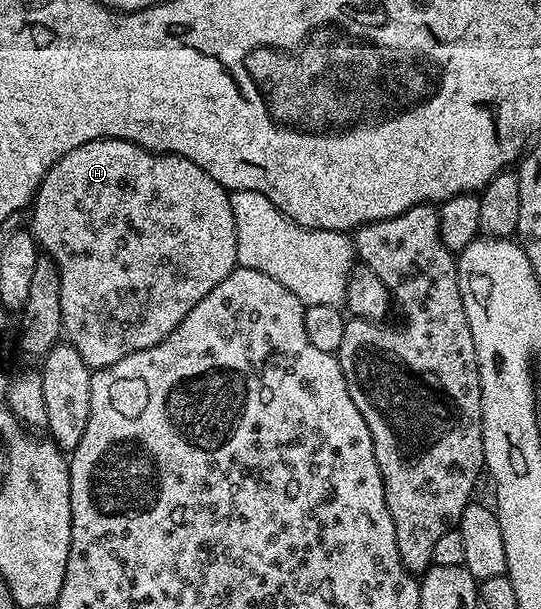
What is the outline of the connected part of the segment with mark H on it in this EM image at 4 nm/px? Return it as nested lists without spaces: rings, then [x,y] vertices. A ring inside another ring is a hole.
[[[95,139],[86,145],[78,145],[66,157],[59,159],[40,182],[40,189],[34,196],[32,224],[30,230],[36,239],[39,250],[51,259],[60,274],[60,300],[62,317],[60,325],[63,338],[76,350],[78,357],[86,361],[89,369],[109,367],[130,353],[150,349],[158,345],[179,323],[186,313],[214,289],[237,266],[236,261],[236,222],[230,209],[229,192],[214,177],[210,177],[194,161],[180,155],[162,155],[145,150],[137,143],[127,143],[121,139]]]

